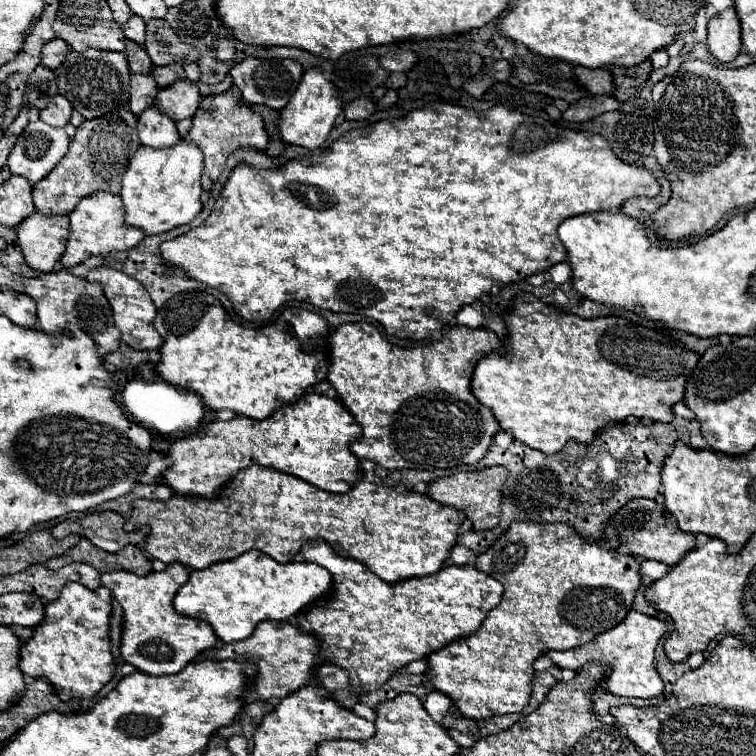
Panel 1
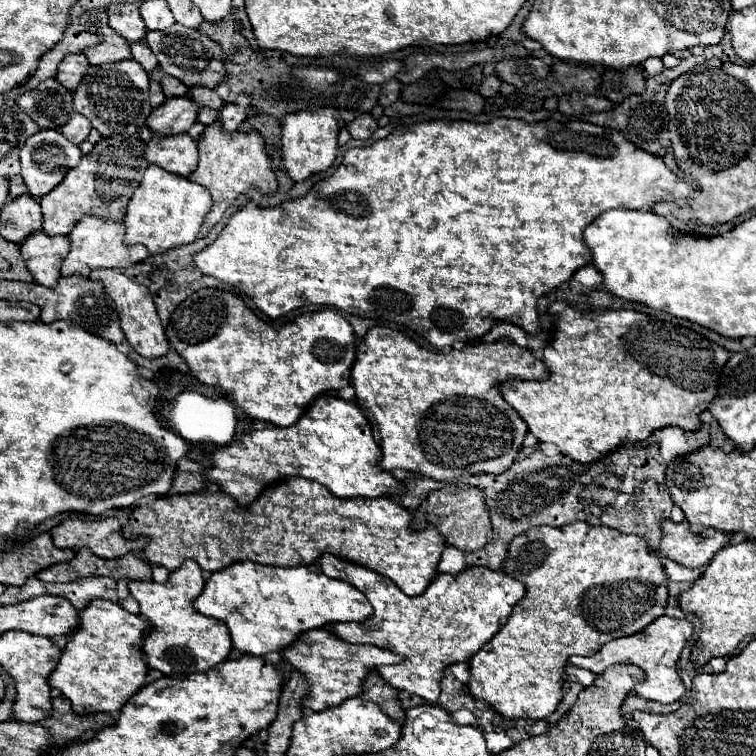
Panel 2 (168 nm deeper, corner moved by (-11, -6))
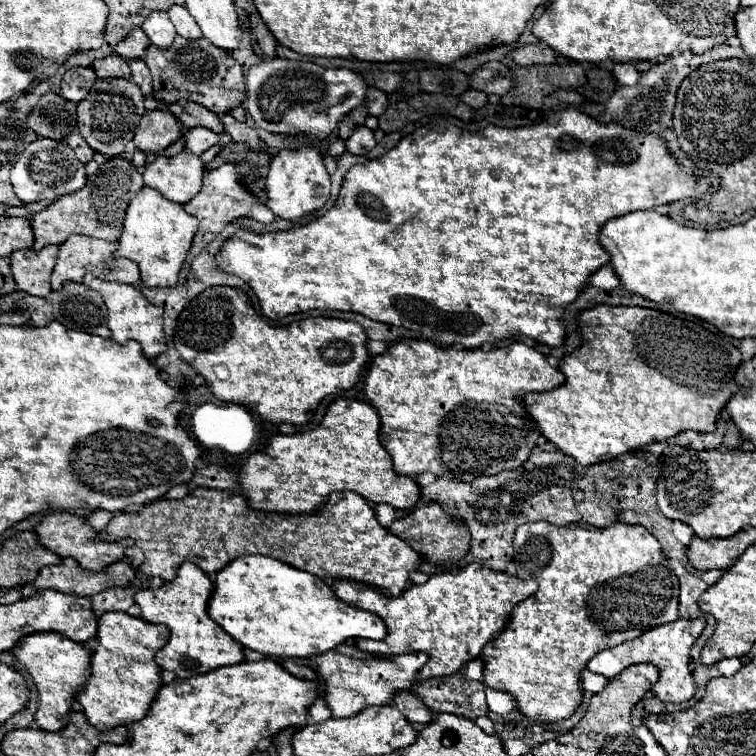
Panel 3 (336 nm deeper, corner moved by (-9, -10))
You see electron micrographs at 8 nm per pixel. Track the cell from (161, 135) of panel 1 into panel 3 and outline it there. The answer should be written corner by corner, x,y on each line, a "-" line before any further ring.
181,151
175,157
159,155
153,163
145,165
143,181
147,187
159,191
165,199
185,205
201,189
204,169
203,161
187,151

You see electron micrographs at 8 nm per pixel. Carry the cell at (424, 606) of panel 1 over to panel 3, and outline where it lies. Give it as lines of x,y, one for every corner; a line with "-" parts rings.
473,561
457,573
431,575
425,583
407,587
399,597
381,593
357,581
335,583
335,595
341,601
379,615
389,629
387,637
381,641
357,639
355,645
361,651
369,651
373,655
397,655
417,651
427,653
429,661
421,669
421,679
453,675
461,671
465,663
477,659
481,655
481,649
505,629
513,607
531,597
535,591
537,581
523,581
519,577
493,571
481,561

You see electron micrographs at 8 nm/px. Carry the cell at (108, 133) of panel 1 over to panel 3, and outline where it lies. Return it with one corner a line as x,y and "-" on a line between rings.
113,157
107,163
99,167
99,173
87,179
87,185
73,193
57,199
43,211
33,215
33,233
35,233
35,243
33,251
41,251
47,245
61,245
65,239
73,233
77,235
89,235
95,239
105,239
105,241
119,241
121,231
123,231
123,217
129,205
129,199
137,193
137,189
143,187
143,177
135,169
133,163
121,157

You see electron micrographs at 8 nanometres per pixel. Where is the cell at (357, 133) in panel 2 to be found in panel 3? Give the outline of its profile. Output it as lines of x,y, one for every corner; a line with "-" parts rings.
365,125
363,127
357,127
353,131
353,135
345,141
345,145
347,145
347,151
353,153
353,155
367,155
375,147
373,131
367,129

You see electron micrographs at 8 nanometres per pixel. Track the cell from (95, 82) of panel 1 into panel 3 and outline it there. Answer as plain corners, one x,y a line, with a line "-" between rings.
99,79
93,85
93,91
89,91
87,99
77,105
77,127
93,151
105,157
115,157
121,155
125,145
133,139
133,131
143,113
145,107
139,85
127,79

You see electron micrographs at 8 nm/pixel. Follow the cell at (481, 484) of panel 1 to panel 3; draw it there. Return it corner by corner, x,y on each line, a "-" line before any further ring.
439,503
419,505
417,509
413,509
403,519
393,521
387,527
387,531
397,535
399,539
403,539
413,551
417,551
425,561
429,561
433,565
437,565
437,563
455,563
455,561
463,559
469,551
469,533
457,521
449,519

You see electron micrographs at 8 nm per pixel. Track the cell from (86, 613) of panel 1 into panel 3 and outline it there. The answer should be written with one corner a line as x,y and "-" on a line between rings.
111,611
99,617
97,641
91,657
91,677
87,687
77,695
77,701
93,727
111,731
117,725
129,725
143,719
157,697
163,679
161,667
155,663
155,653
169,641
169,627
153,625
129,613

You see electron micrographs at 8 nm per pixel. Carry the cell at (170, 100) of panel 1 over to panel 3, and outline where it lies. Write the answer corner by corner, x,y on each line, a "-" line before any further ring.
147,111
133,137
133,145
143,153
161,153
181,137
181,125
169,111

